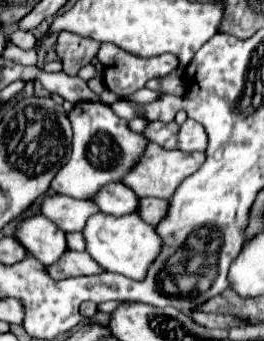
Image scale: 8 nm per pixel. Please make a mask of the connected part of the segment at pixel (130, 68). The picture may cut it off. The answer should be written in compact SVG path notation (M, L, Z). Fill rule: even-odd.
M101 44L97 52L103 64L103 82L107 90L115 92L119 98L127 98L141 90L151 78L159 78L177 68L179 60L173 54L161 54L153 58L133 56L115 44Z

